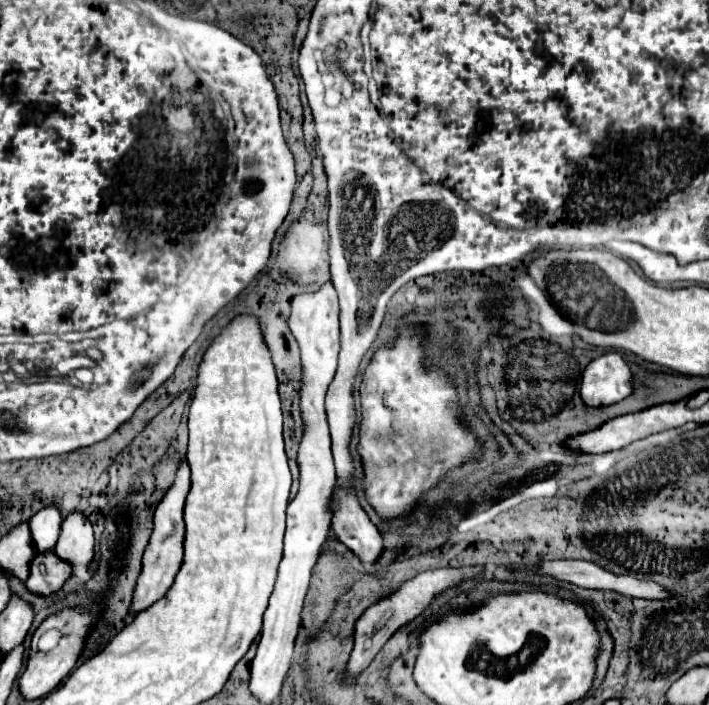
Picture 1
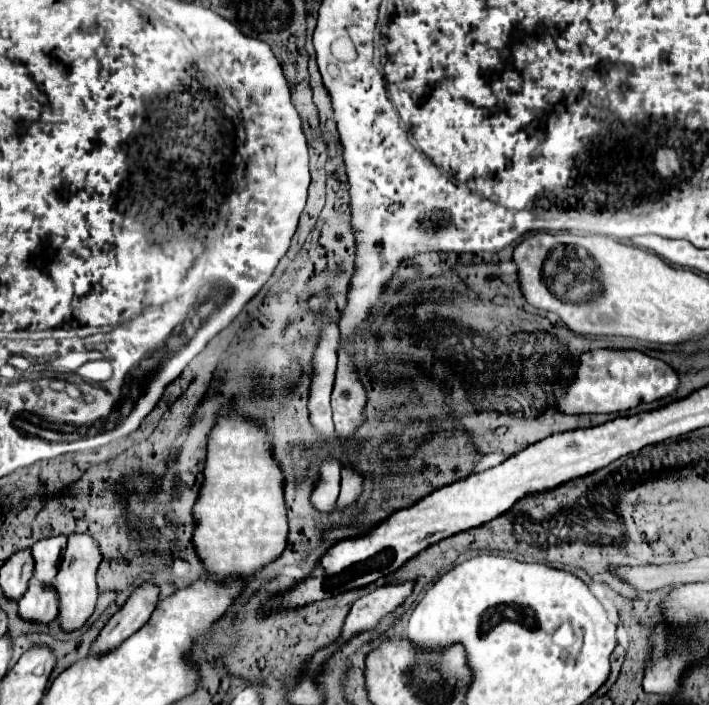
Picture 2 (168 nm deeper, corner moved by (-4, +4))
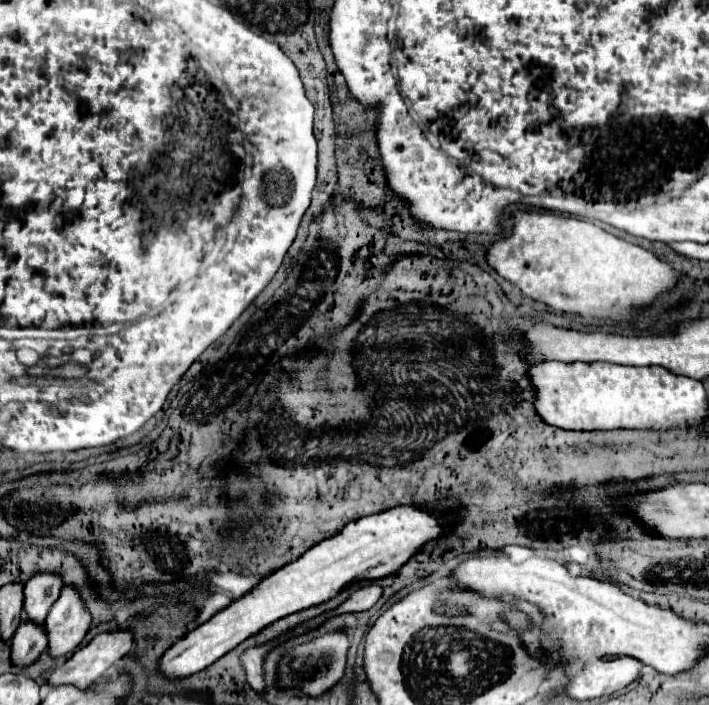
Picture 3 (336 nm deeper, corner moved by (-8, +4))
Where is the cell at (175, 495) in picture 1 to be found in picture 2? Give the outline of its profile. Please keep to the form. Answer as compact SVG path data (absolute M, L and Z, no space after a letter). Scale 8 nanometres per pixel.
M145 583L143 587L139 587L127 599L125 607L105 623L105 627L93 641L89 653L95 657L111 653L111 649L117 649L125 639L137 633L137 629L141 629L151 617L157 605L157 595L159 595L159 587L153 583Z

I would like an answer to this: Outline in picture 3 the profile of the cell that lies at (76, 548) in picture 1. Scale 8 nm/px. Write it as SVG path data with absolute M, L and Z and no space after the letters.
M67 583L61 589L59 599L51 605L47 621L47 637L51 655L65 655L75 647L63 647L61 643L81 643L91 627L91 613L87 611L81 591Z

